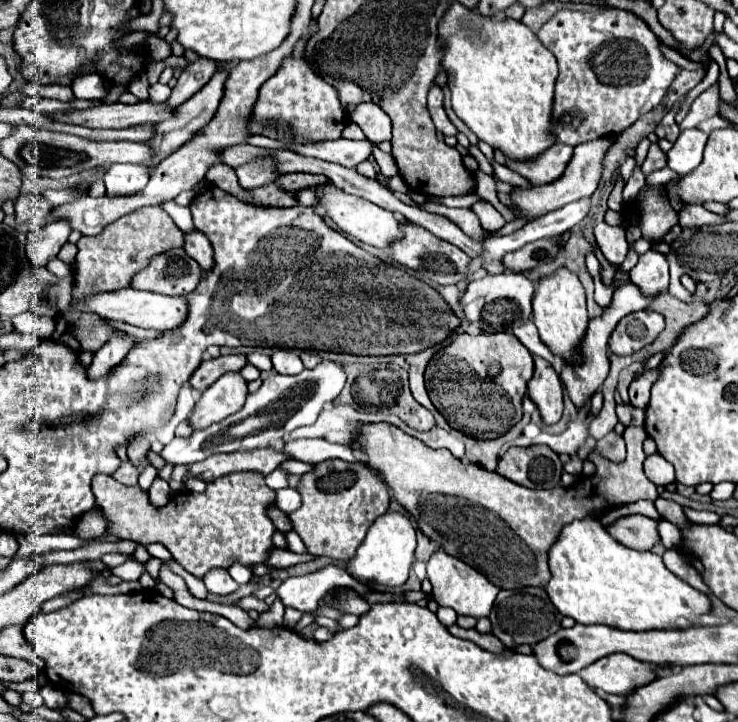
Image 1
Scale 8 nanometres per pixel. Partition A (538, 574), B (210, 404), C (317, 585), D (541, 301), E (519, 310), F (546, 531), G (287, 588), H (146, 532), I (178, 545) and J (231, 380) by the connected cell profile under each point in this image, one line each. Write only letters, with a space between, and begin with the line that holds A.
A F
B J
C G
D
E
H I

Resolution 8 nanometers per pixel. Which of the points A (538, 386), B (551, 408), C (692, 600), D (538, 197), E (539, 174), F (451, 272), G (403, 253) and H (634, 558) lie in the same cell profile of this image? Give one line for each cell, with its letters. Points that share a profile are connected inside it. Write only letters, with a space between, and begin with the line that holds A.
A B
C H
D
E
F G

